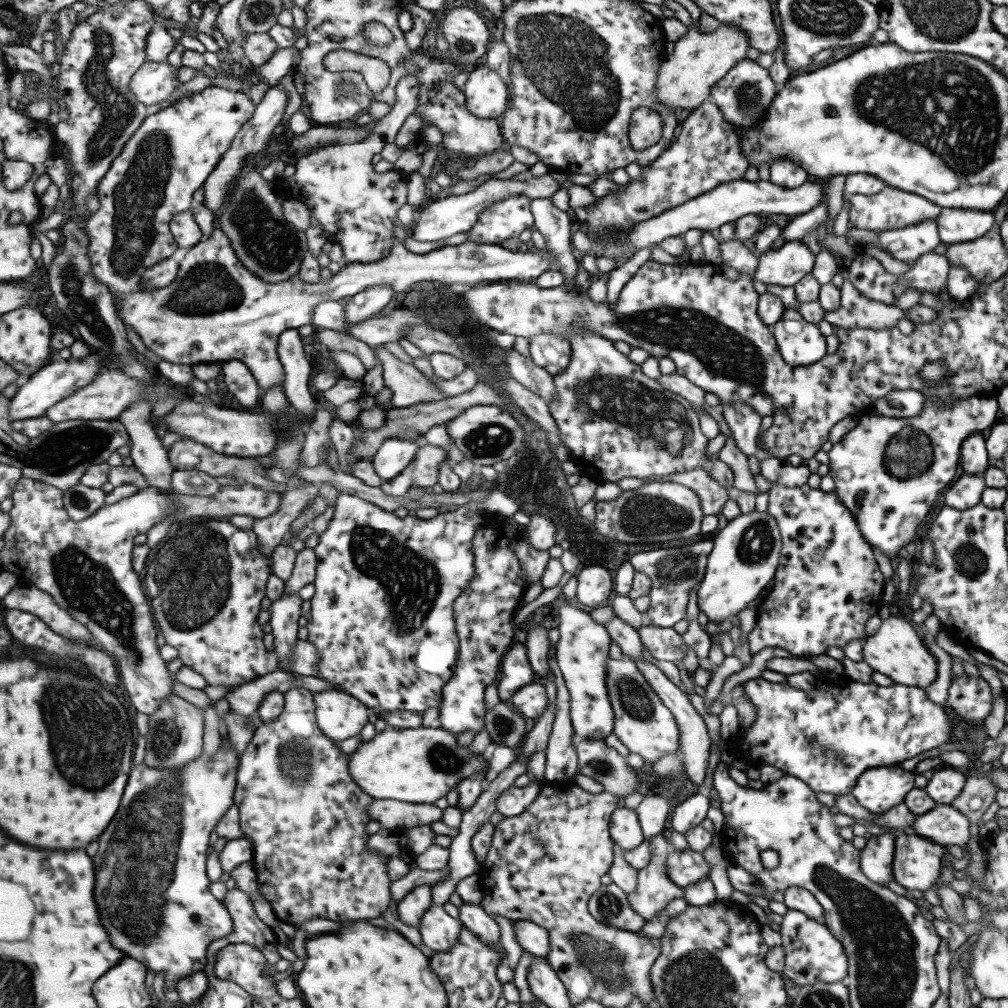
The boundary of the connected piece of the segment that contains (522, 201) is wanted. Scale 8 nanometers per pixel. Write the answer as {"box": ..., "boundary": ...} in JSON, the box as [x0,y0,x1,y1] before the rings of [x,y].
{"box":[465,194,537,246],"boundary":[[[519,194],[491,204],[491,208],[479,216],[479,222],[465,234],[469,234],[467,242],[499,246],[507,238],[519,238],[521,232],[533,226],[537,226],[537,218],[533,214],[533,198]]]}

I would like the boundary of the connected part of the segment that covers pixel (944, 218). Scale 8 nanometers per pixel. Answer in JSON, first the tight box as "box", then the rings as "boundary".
{"box":[935,210,995,244],"boundary":[[[941,210],[935,220],[939,228],[939,240],[943,244],[961,244],[985,236],[995,220],[993,212],[975,212],[975,210]]]}

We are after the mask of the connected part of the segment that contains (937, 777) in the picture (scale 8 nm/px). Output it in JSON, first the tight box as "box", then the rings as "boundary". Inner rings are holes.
{"box":[923,768,965,804],"boundary":[[[943,768],[939,772],[935,772],[929,780],[927,786],[923,788],[923,792],[937,804],[951,804],[955,798],[959,798],[963,786],[965,786],[965,776],[959,774],[955,768]]]}

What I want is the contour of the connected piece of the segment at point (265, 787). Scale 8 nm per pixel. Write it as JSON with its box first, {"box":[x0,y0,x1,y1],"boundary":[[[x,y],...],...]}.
{"box":[235,688,393,928],"boundary":[[[293,688],[289,690],[287,696],[287,704],[285,704],[285,712],[271,724],[261,724],[257,728],[255,738],[251,740],[245,756],[241,756],[241,766],[237,768],[237,802],[235,806],[241,810],[241,828],[243,832],[253,840],[255,846],[255,870],[259,876],[259,890],[263,894],[263,898],[267,898],[273,904],[275,914],[279,916],[281,922],[291,924],[293,928],[297,928],[299,924],[305,924],[313,918],[327,918],[333,922],[347,922],[347,920],[371,920],[371,918],[383,918],[383,912],[389,908],[393,898],[393,878],[389,876],[389,862],[391,856],[381,856],[381,854],[373,854],[369,848],[369,832],[367,832],[367,824],[373,822],[373,818],[369,816],[369,804],[375,802],[375,798],[371,794],[365,794],[361,790],[359,784],[355,784],[353,776],[349,776],[349,756],[343,754],[337,746],[335,740],[331,740],[319,726],[319,718],[317,718],[317,704],[313,700],[313,690],[307,688]]]}

